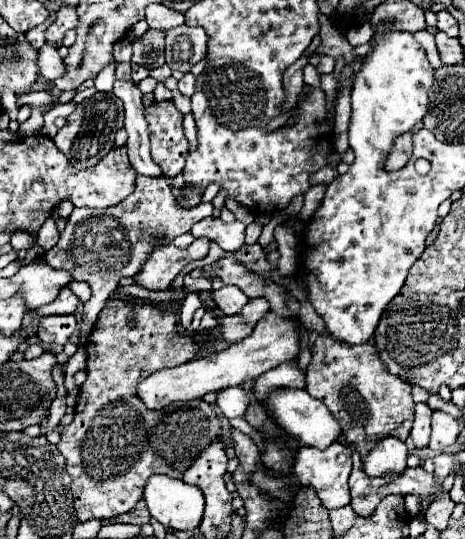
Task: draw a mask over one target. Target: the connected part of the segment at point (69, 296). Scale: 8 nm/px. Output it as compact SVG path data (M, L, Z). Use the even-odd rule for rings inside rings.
M65 287L65 289L59 291L59 297L57 297L53 303L43 305L43 307L39 307L39 309L35 309L35 311L37 311L39 317L45 317L45 315L59 315L59 313L75 313L77 303L79 303L77 295L75 295L71 289Z

